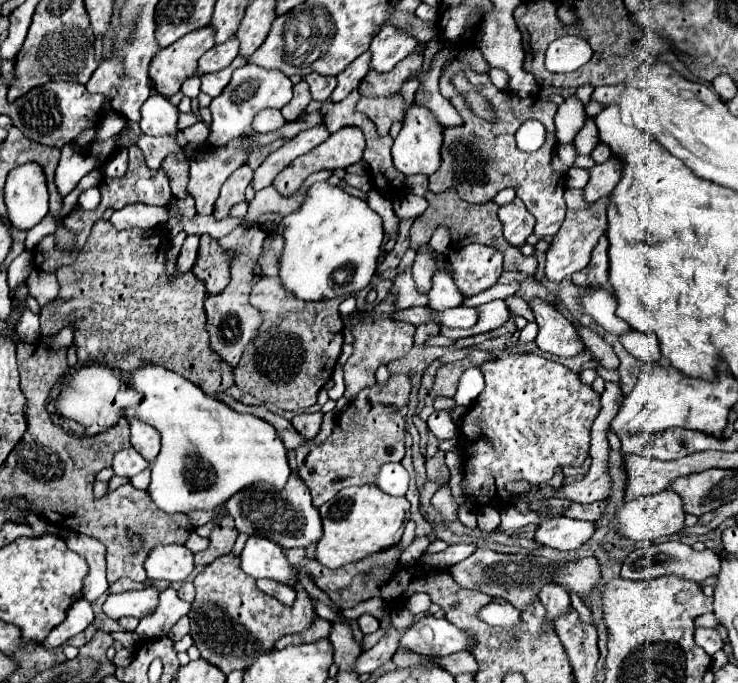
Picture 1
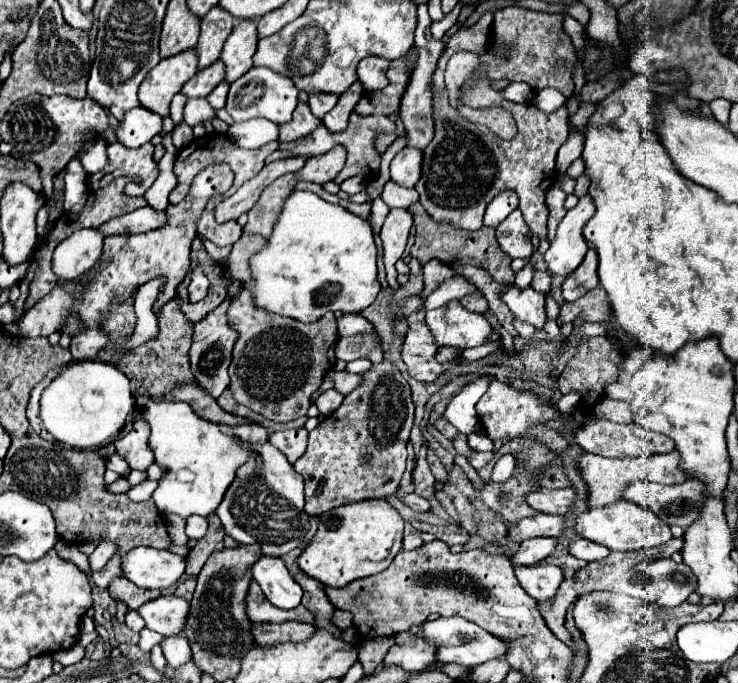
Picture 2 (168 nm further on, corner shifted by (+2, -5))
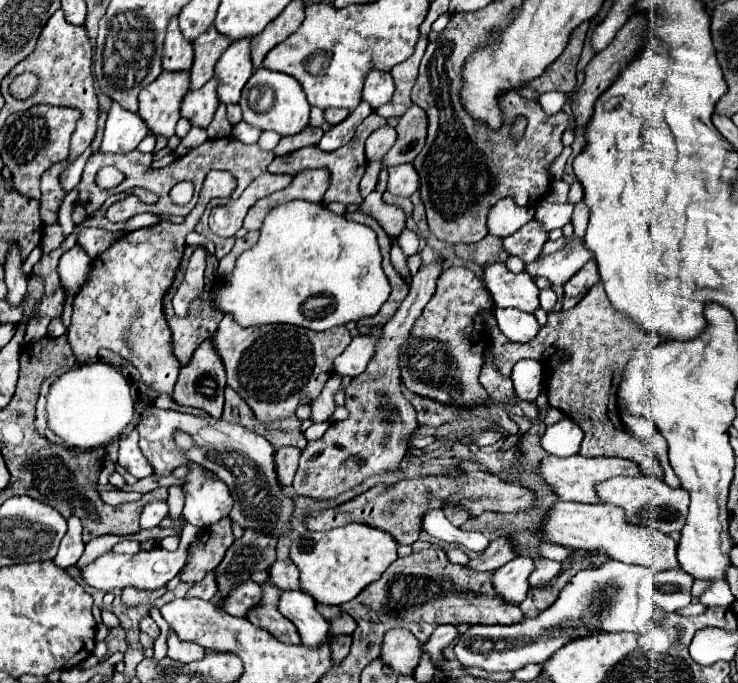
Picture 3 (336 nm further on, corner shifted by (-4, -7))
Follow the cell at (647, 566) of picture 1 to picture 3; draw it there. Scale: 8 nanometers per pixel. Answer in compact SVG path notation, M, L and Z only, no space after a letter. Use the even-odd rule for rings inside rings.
M671 569L657 573L653 577L657 589L657 605L663 611L679 611L691 603L691 585L693 577L687 575L683 569Z

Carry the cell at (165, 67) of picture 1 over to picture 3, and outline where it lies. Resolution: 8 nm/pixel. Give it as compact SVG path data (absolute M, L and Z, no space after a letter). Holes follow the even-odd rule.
M163 71L139 93L139 115L147 129L159 137L171 137L179 121L179 105L189 91L189 73Z

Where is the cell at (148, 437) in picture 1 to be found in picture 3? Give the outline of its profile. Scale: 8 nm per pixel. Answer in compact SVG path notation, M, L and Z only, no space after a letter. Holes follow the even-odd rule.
M135 429L119 439L119 461L117 463L121 467L125 467L133 477L143 479L143 477L149 477L153 473L153 469L147 463L147 459L143 457L137 441L139 441L139 435Z

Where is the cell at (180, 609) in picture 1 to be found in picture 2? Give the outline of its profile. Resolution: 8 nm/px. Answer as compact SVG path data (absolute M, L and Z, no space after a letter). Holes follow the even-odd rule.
M141 629L139 631L139 647L141 647L141 651L145 651L145 653L149 653L155 645L161 645L163 643L163 639L165 637L161 637L159 633L153 633L153 631L149 631L149 629Z

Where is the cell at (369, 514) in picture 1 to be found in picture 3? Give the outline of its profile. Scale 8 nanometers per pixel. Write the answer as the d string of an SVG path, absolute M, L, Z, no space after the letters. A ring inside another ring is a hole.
M351 523L331 531L305 533L301 541L291 543L289 555L301 573L301 591L311 595L317 603L343 605L377 581L397 559L397 543L385 531Z

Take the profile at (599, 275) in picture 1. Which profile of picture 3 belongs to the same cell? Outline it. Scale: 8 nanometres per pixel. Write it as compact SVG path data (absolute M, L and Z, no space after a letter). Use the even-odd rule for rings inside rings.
M589 259L589 261L567 281L567 285L563 285L563 289L565 289L563 309L575 307L575 303L581 301L583 295L585 295L595 283L599 283L599 269L597 269L597 263L595 263L593 259Z

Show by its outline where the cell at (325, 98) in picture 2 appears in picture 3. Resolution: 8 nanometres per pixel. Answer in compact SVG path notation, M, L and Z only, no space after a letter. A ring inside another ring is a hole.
M325 109L325 121L331 125L341 123L343 119L347 119L347 115L349 115L347 109Z

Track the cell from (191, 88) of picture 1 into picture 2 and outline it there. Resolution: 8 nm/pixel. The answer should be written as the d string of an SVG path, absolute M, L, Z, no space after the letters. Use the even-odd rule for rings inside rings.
M177 93L177 95L173 97L173 101L171 101L171 117L173 117L175 123L179 123L179 121L183 119L183 107L185 107L185 101L187 101L187 97L185 97L183 93Z

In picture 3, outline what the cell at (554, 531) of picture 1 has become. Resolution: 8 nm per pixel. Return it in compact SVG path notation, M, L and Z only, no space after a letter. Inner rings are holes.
M515 557L493 573L493 587L505 603L523 603L529 591L529 575L533 571L531 557Z

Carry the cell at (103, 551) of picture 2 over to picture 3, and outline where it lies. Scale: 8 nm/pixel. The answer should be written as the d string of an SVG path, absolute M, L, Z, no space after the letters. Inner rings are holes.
M123 539L123 541L119 541L119 543L113 547L113 551L115 551L115 553L131 553L131 555L135 555L135 553L141 551L141 545L139 545L137 541L133 541L133 539Z

